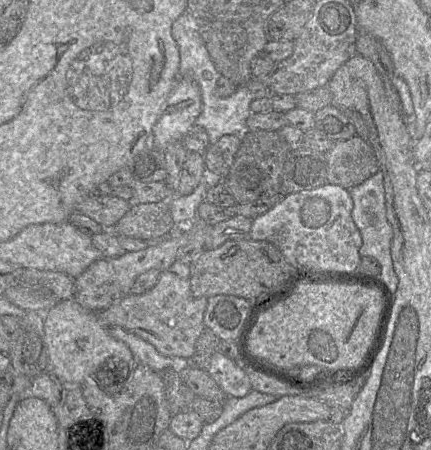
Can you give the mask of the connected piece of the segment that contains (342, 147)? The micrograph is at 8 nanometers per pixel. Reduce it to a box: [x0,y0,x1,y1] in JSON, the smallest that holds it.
[325,135,379,190]

